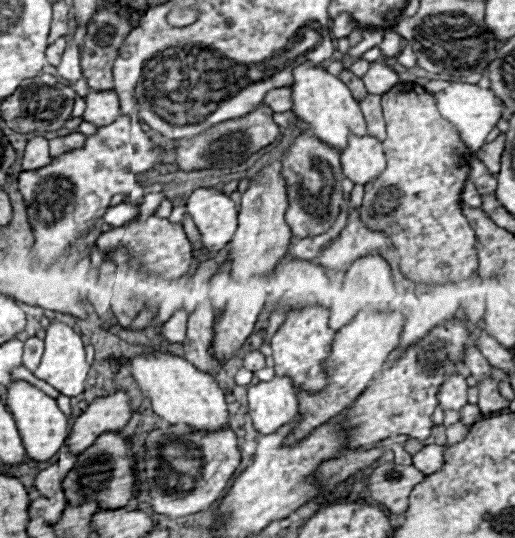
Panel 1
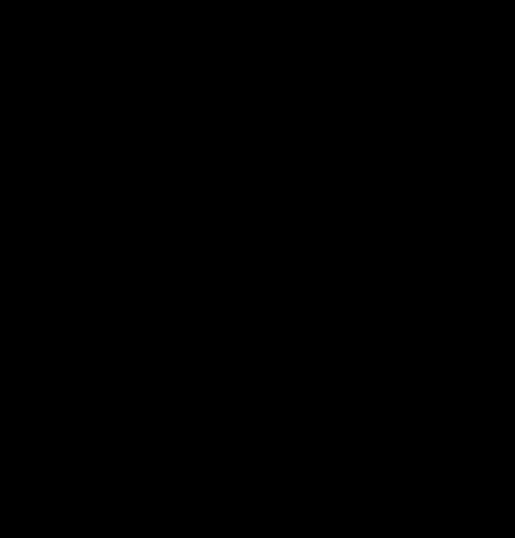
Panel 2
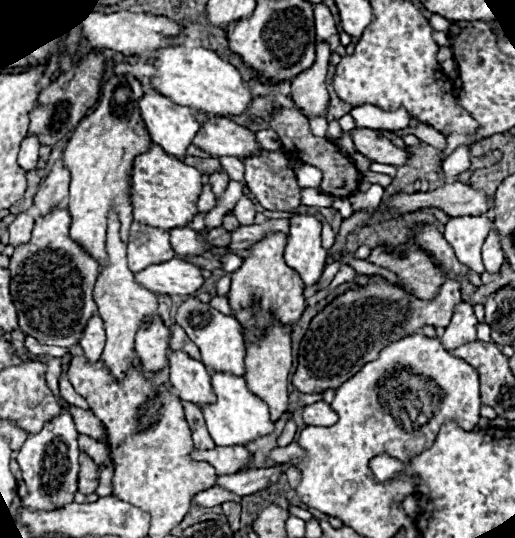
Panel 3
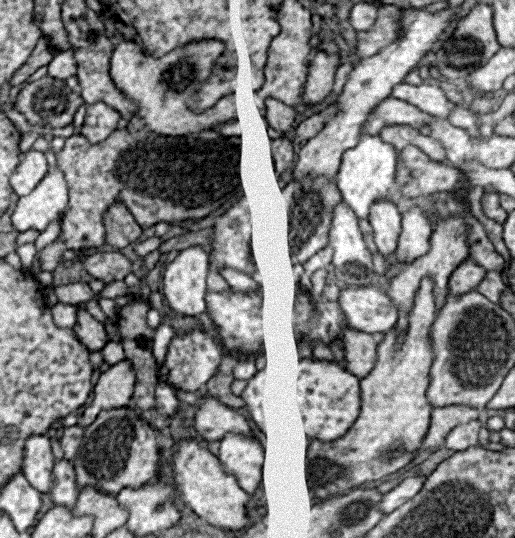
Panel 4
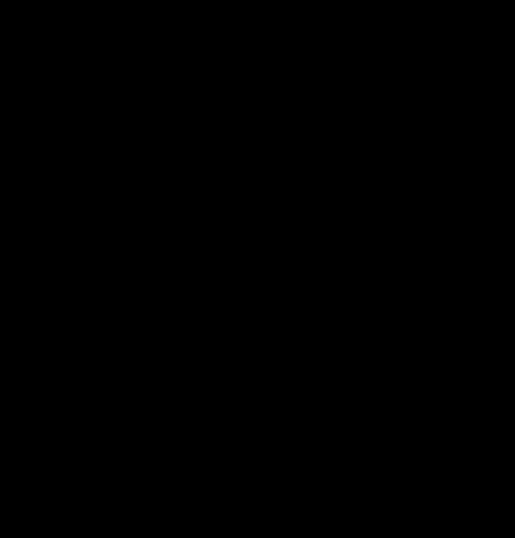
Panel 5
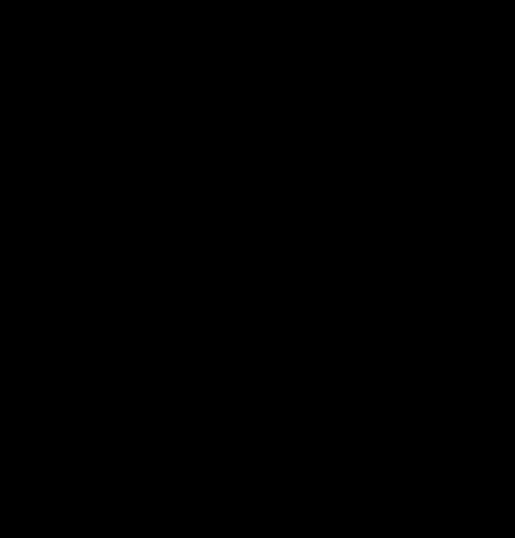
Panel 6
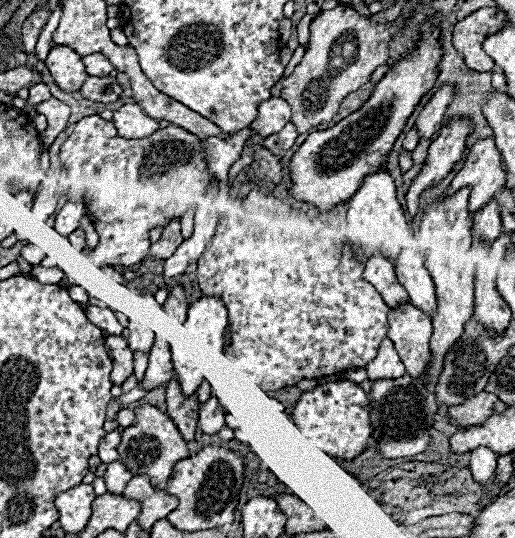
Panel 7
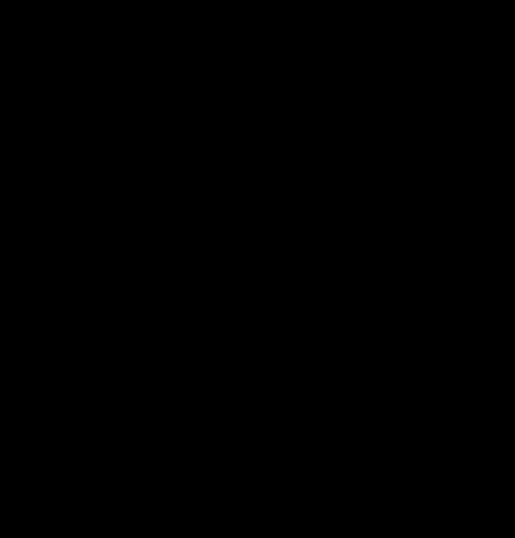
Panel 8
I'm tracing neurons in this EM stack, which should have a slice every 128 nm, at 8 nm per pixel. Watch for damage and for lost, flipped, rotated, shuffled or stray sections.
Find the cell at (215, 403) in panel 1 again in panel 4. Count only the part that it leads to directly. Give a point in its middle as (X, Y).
(215, 497)

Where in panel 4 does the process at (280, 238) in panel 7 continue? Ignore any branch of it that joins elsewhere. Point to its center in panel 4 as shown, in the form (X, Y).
(249, 324)

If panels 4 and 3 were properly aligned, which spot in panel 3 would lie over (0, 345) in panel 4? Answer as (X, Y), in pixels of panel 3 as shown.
(432, 82)

